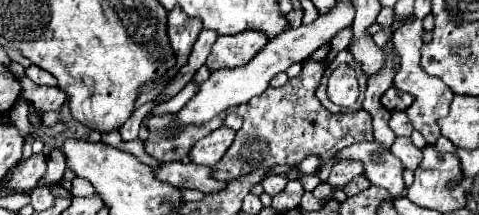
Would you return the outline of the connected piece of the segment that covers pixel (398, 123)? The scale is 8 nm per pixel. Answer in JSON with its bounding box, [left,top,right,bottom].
[390,111,414,137]

